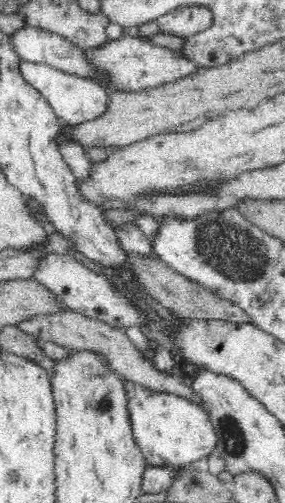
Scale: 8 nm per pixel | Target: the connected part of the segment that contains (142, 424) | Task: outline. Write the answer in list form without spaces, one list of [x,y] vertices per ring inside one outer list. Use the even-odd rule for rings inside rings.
[[[126,381],[126,386],[129,387],[134,436],[147,462],[173,469],[215,460],[218,436],[208,412],[204,411],[200,403],[174,392],[152,390],[132,381]]]

